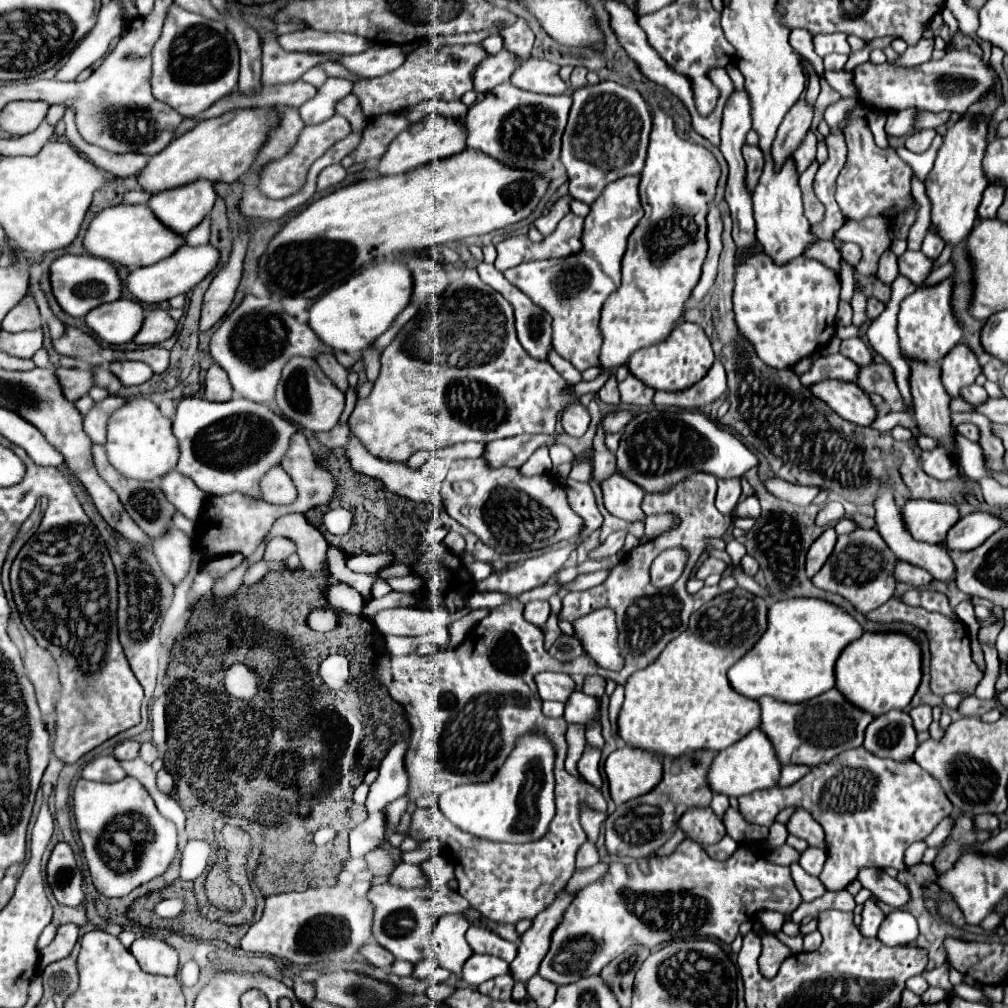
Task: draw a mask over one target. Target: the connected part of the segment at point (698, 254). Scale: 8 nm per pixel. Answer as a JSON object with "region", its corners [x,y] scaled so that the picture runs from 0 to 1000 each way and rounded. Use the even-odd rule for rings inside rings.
{"region":[[[657,107],[649,109],[643,157],[635,175],[637,175],[635,198],[639,206],[639,216],[633,220],[633,224],[627,228],[623,236],[623,246],[617,256],[617,282],[609,292],[603,294],[595,310],[595,333],[597,333],[595,363],[597,365],[613,365],[631,347],[653,341],[665,331],[669,319],[677,313],[679,300],[685,296],[685,290],[694,276],[694,266],[702,246],[698,236],[700,208],[702,208],[702,200],[710,192],[714,167],[708,155],[700,147],[685,143],[683,139],[671,133],[667,117]]]}

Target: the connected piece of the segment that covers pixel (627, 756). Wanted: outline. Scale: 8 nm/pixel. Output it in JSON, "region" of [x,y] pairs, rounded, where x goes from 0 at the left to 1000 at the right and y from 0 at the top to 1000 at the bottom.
{"region":[[[615,740],[603,750],[599,766],[603,770],[605,790],[615,800],[647,784],[655,776],[657,760],[655,752],[643,752],[643,748],[631,748],[625,740]]]}

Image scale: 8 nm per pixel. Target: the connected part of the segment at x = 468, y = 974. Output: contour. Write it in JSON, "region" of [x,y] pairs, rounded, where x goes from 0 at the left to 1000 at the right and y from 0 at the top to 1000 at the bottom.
{"region":[[[468,946],[458,958],[458,972],[466,978],[474,978],[502,964],[504,964],[504,956],[498,950],[490,950],[482,946]]]}

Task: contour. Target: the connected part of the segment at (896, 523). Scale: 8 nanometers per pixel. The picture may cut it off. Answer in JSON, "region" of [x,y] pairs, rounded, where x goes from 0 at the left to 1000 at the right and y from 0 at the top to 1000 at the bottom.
{"region":[[[881,482],[875,484],[873,494],[869,496],[869,502],[867,502],[867,504],[869,504],[869,512],[867,512],[867,516],[869,516],[869,526],[873,528],[873,532],[877,534],[877,538],[881,538],[883,546],[885,546],[893,556],[899,556],[899,558],[903,558],[903,560],[907,560],[907,562],[913,562],[913,563],[921,565],[927,575],[933,575],[933,577],[937,577],[937,579],[942,579],[942,577],[948,575],[948,562],[946,562],[944,554],[940,552],[940,548],[938,548],[935,542],[931,542],[931,540],[919,540],[919,538],[909,538],[909,536],[899,528],[897,518],[895,518],[895,512],[893,512],[893,504],[887,500],[887,496],[885,496],[885,486],[881,486]]]}

